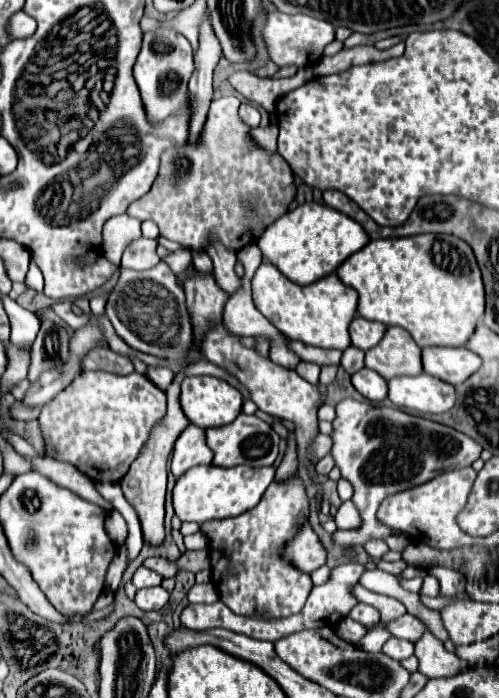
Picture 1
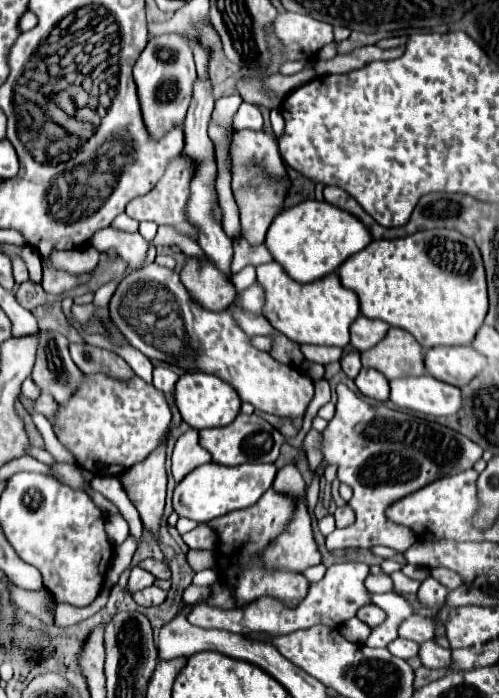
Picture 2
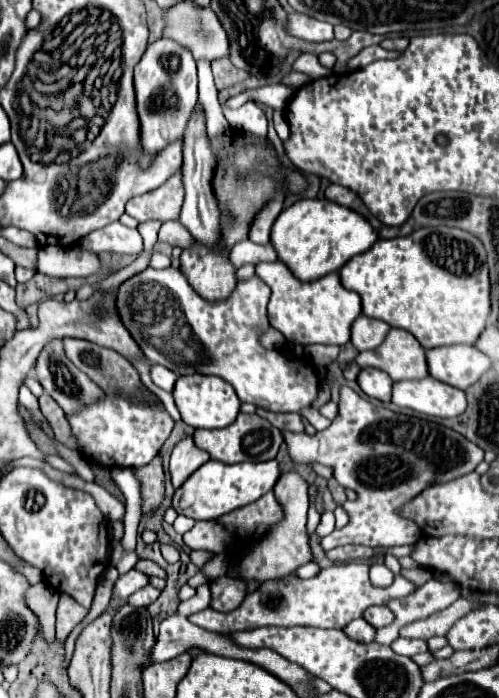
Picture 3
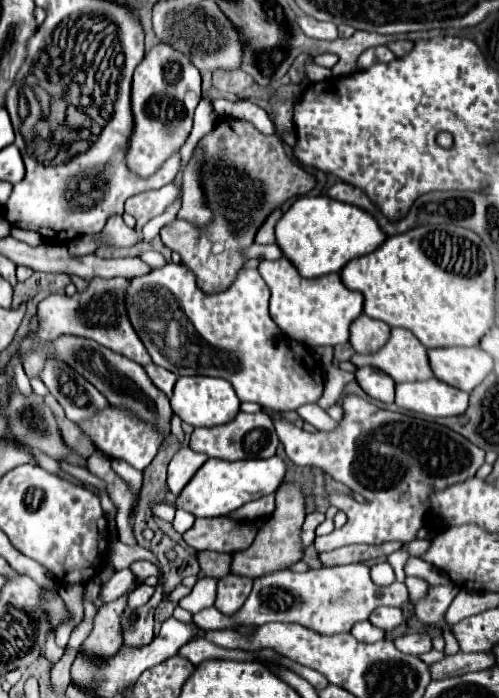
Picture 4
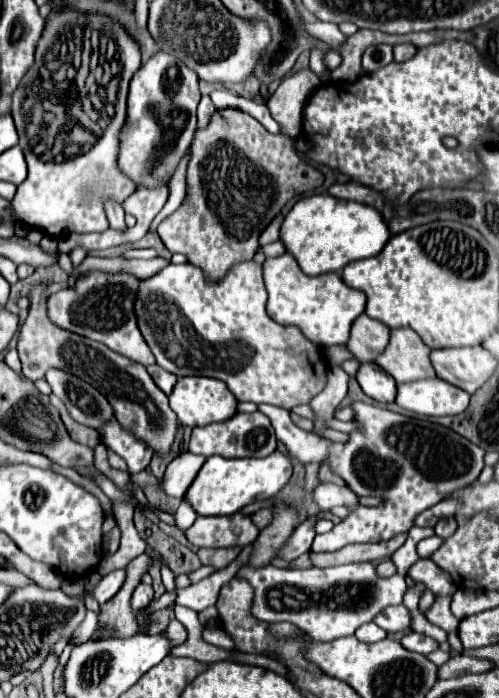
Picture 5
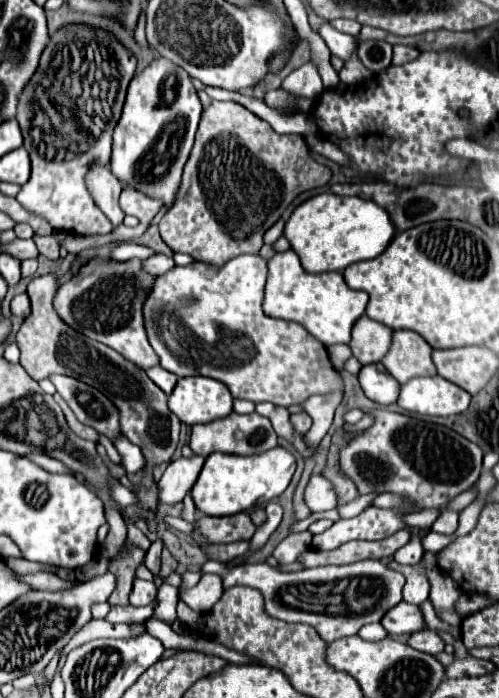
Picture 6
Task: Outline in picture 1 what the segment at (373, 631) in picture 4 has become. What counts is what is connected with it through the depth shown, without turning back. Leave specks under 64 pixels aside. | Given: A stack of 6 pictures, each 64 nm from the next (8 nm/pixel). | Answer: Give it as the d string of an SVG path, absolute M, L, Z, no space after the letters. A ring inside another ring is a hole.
M344 618L344 620L340 620L340 624L336 624L334 632L336 632L336 636L340 636L342 640L348 640L350 644L358 644L360 638L366 634L366 628L350 618Z

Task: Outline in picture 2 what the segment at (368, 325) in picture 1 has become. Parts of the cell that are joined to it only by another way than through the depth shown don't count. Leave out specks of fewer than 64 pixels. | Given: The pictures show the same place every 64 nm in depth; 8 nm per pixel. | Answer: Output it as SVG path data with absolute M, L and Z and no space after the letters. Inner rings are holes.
M358 316L350 326L350 344L358 352L364 352L364 350L376 346L386 336L388 328L390 326L382 320L370 320L370 318Z

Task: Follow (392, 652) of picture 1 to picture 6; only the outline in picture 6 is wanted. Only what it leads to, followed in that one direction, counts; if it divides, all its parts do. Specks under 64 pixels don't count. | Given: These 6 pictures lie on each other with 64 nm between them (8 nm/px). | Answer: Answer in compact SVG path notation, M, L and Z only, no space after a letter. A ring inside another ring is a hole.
M420 630L408 638L408 646L418 648L420 652L426 654L438 654L444 650L444 642L430 630Z

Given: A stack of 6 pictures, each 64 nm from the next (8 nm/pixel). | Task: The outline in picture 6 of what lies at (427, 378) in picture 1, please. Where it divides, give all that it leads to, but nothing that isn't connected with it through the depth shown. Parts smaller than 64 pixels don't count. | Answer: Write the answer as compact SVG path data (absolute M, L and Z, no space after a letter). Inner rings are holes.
M442 376L434 378L412 378L402 384L398 406L424 414L424 416L452 416L462 414L470 404L470 394L460 386L444 380Z

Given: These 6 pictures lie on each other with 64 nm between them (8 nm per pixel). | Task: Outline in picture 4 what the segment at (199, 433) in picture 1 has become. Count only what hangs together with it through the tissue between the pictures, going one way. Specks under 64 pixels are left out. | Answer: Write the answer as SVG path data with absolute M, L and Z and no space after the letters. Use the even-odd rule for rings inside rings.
M190 446L180 448L168 466L168 488L172 494L178 494L194 476L194 472L208 460L206 454L194 452Z

